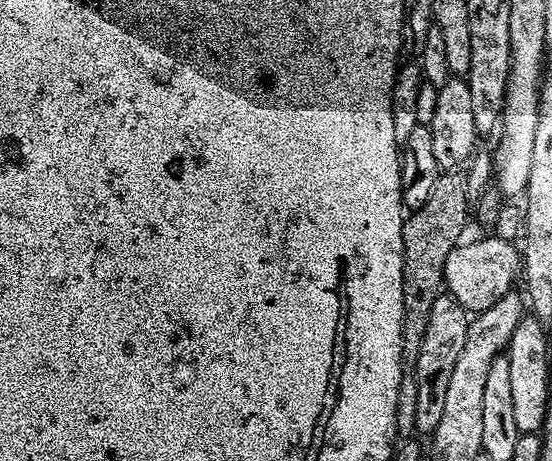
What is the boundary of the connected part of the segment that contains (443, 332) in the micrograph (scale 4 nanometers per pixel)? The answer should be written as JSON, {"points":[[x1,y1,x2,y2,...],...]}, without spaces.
{"points":[[440,295,429,311,429,323,425,327,425,339,421,339,421,351,417,355,415,378,417,379,417,411,415,433,430,435,434,433,437,423,441,423,441,414,445,408,449,382,457,358,465,347,465,335,469,324,469,314,457,299,449,295]]}

